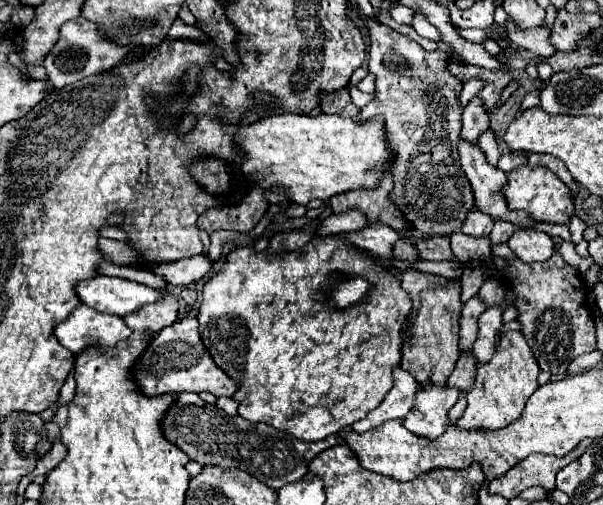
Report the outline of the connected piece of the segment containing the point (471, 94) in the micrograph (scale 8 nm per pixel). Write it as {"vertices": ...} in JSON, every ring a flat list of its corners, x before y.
{"vertices":[[469,80,469,82,464,83,463,90,461,90,460,93,460,102,463,108,469,104,469,100,471,100,471,98,475,98,475,94,479,92,479,88,481,88,481,86,483,86,483,82,481,82,481,80,477,80,477,82,475,82,475,80,473,80,473,82]]}

